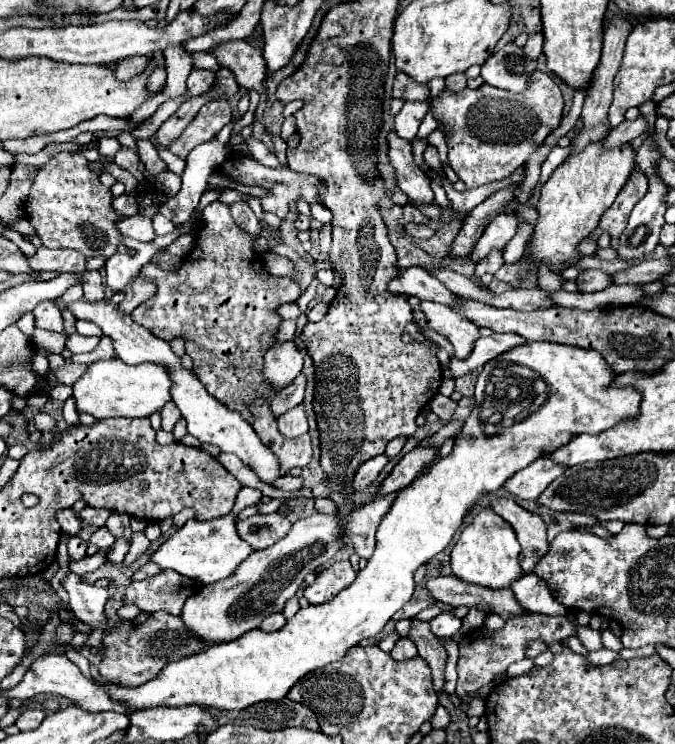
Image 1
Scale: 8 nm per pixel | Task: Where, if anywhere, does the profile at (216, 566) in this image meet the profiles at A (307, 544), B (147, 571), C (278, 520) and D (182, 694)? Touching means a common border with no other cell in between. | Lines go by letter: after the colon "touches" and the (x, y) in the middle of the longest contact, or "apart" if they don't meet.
A: touches (232, 573)
B: touches (157, 564)
C: touches (243, 539)
D: apart

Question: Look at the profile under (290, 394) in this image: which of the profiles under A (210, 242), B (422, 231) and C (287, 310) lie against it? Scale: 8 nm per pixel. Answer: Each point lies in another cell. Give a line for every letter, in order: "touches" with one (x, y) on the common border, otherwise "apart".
A: touches (269, 406)
B: apart
C: apart

